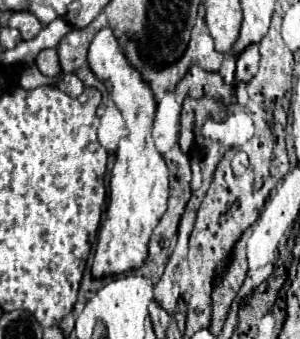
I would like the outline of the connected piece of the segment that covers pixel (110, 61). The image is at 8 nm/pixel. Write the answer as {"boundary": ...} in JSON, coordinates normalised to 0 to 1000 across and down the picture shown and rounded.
{"boundary":[[[347,80],[307,121],[293,145],[293,180],[327,233],[373,239],[373,292],[413,339],[413,369],[427,381],[427,398],[400,410],[387,440],[387,481],[367,510],[367,593],[353,646],[327,687],[327,723],[307,776],[307,817],[333,823],[460,794],[487,770],[500,693],[553,622],[560,493],[540,457],[520,445],[507,410],[507,357],[520,333],[507,268],[473,239],[467,215],[427,192],[400,150],[393,115],[360,80]]]}

